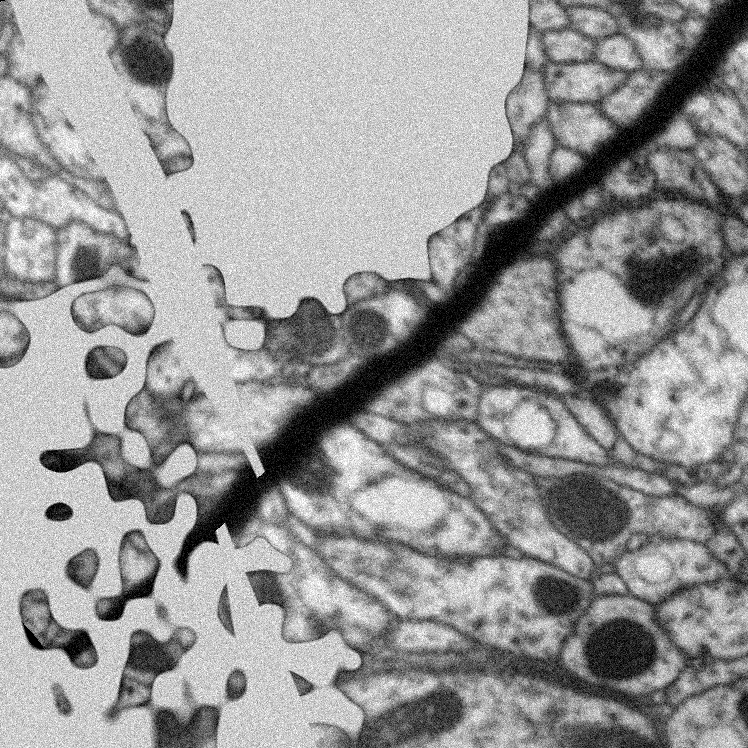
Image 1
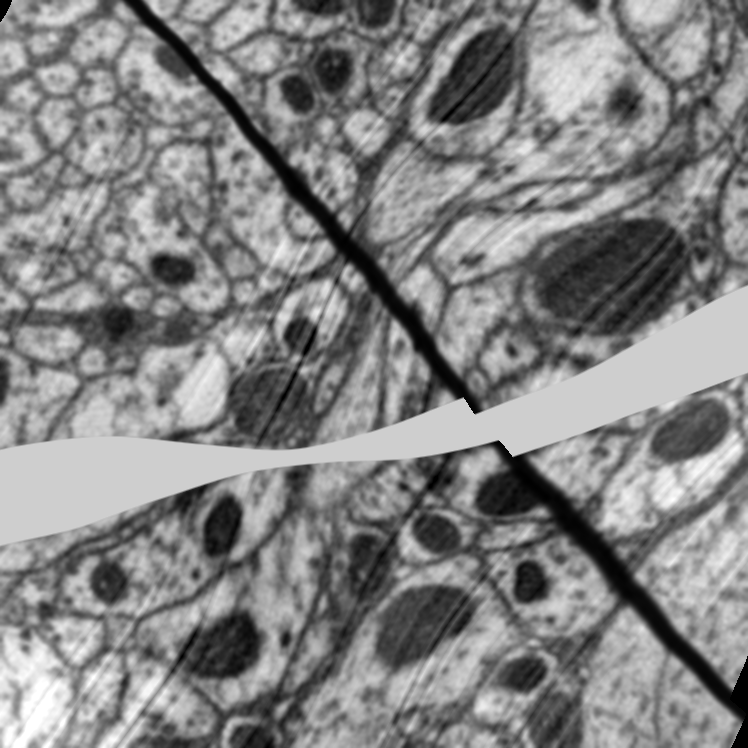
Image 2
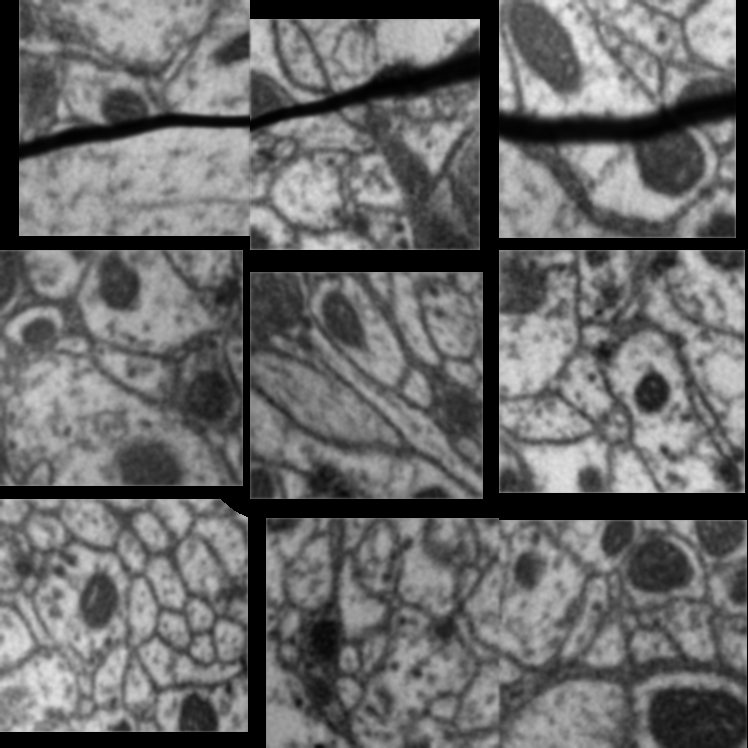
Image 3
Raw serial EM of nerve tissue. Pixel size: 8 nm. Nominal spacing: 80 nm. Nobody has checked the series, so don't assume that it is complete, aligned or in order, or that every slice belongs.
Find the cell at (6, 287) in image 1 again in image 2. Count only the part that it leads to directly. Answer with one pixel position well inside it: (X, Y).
(120, 629)

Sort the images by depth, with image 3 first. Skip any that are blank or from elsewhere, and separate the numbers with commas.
3, 2, 1

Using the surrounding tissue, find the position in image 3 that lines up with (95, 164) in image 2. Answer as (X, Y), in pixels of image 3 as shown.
(488, 598)

